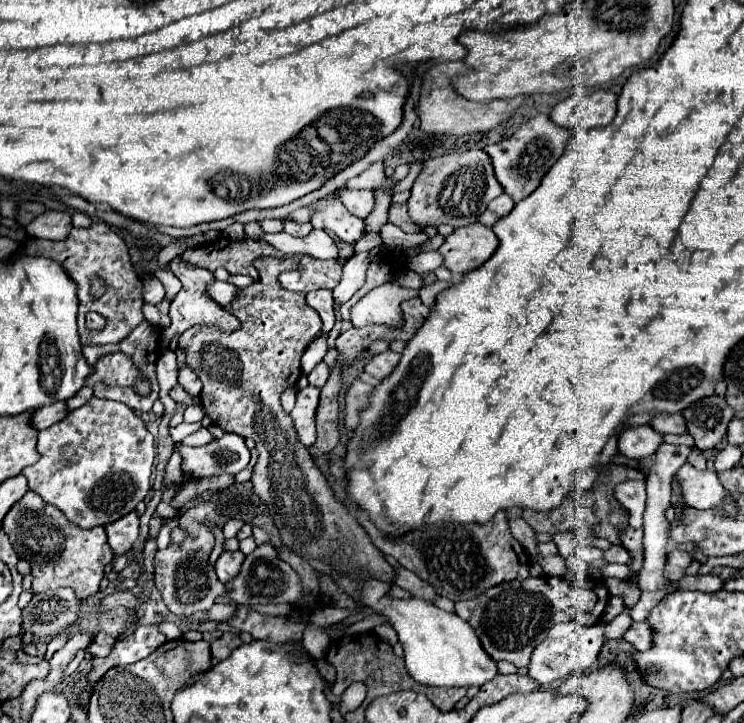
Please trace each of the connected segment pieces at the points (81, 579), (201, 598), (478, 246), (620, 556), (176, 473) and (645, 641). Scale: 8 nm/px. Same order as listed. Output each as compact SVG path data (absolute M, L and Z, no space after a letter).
M28 491L6 513L2 529L8 535L16 555L30 563L34 595L42 595L58 587L70 587L78 599L86 599L94 591L98 591L102 575L104 575L104 567L114 557L108 545L104 527L82 529L70 523L60 509L44 503L32 491Z
M200 503L186 511L182 521L178 523L180 529L186 531L186 539L180 543L170 543L166 549L158 549L154 555L154 583L156 589L162 595L162 601L166 607L176 615L194 615L200 611L208 611L214 601L226 593L224 585L218 581L214 565L210 565L210 553L214 547L214 535L206 525L202 525L202 519L210 521L224 521L226 517L216 509L216 503Z
M472 223L456 229L446 237L444 245L438 249L444 257L444 267L452 273L468 273L486 263L498 247L498 237L490 227Z
M610 545L610 549L604 551L604 561L608 561L608 563L626 563L628 565L630 557L628 557L628 551L624 551L622 545Z
M174 447L172 457L168 461L168 467L166 467L166 483L168 483L168 487L176 485L176 477L180 477L180 469L182 469L182 457L180 457L178 449Z
M632 623L628 627L628 631L622 635L622 639L626 643L630 643L636 651L644 651L648 649L648 645L652 645L652 635L650 635L650 629L648 625L644 623Z

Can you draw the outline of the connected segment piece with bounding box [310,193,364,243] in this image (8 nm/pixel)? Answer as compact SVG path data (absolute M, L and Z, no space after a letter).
M334 193L316 201L312 205L312 211L314 213L310 223L316 229L326 229L328 233L334 233L348 243L354 243L364 235L364 221L358 217L352 217L352 213L344 209L344 205Z

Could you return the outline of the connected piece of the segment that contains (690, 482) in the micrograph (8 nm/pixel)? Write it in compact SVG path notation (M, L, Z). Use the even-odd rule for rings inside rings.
M684 463L676 471L676 481L682 489L682 497L690 507L710 509L724 505L726 493L716 477L716 471L698 471L690 463Z

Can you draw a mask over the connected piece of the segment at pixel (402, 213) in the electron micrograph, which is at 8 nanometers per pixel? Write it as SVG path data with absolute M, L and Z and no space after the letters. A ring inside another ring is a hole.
M392 203L390 205L390 215L388 215L388 223L398 225L402 231L406 233L422 233L424 227L416 225L410 221L408 213L406 213L406 203Z

